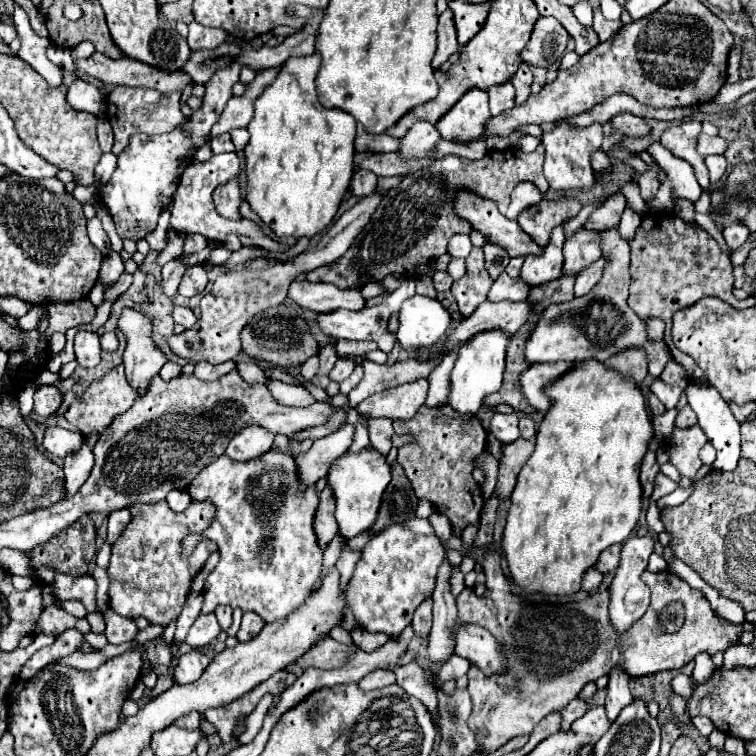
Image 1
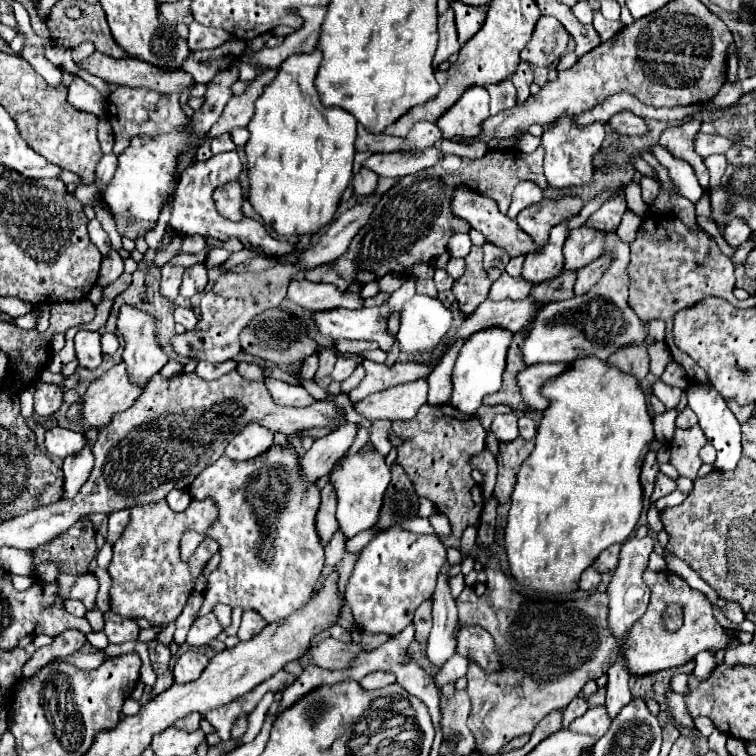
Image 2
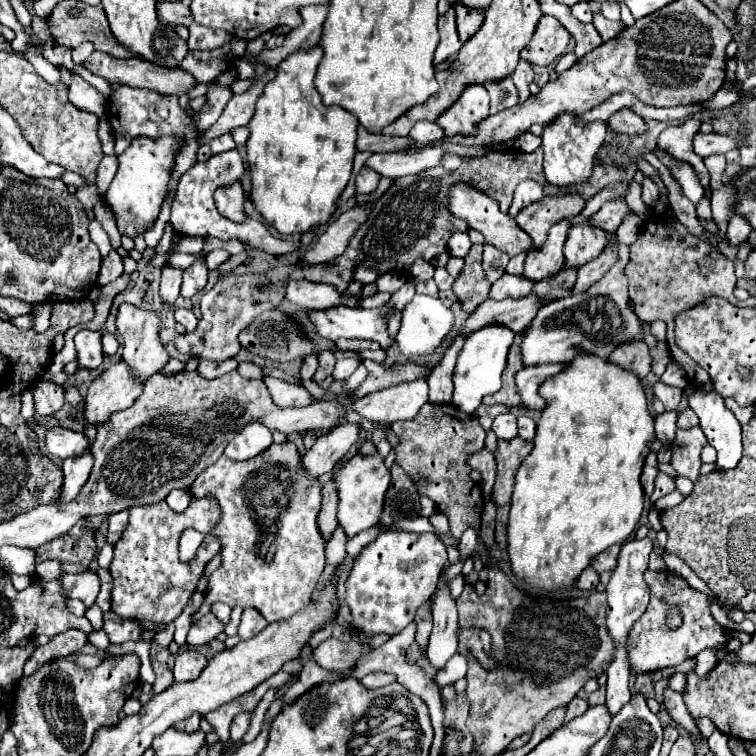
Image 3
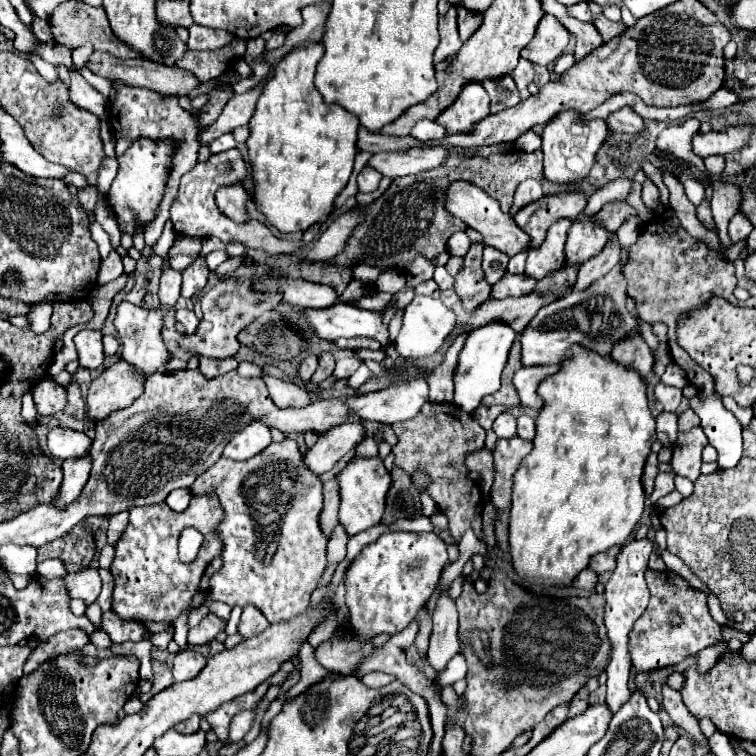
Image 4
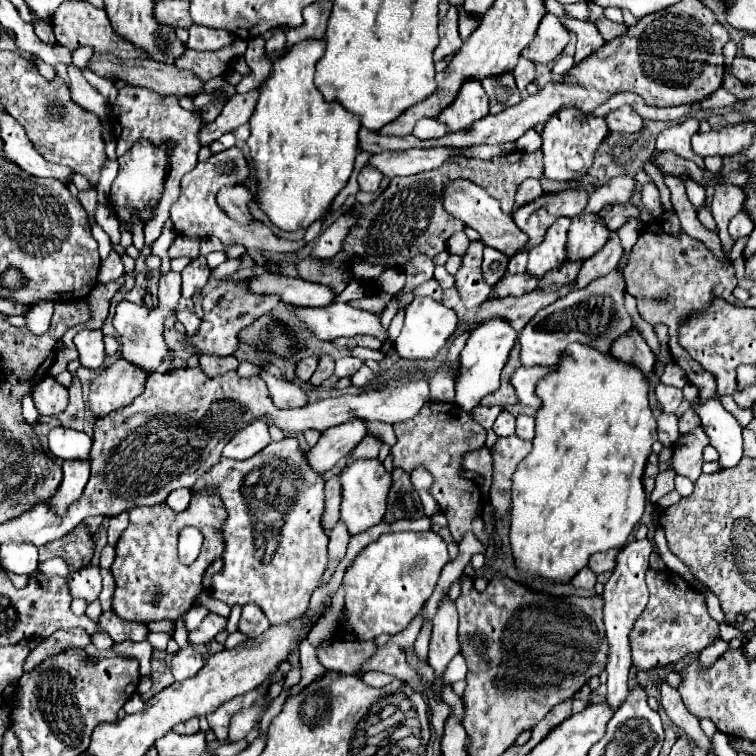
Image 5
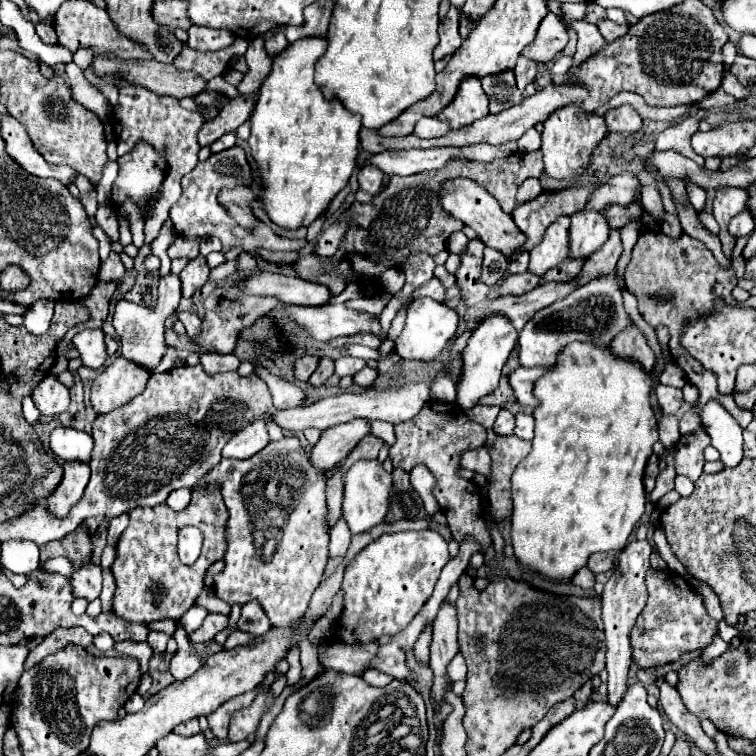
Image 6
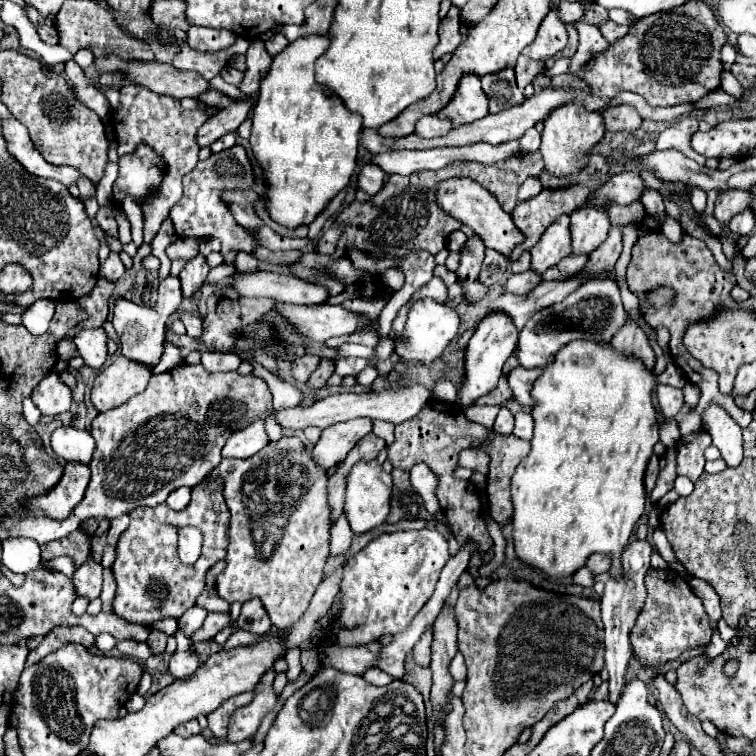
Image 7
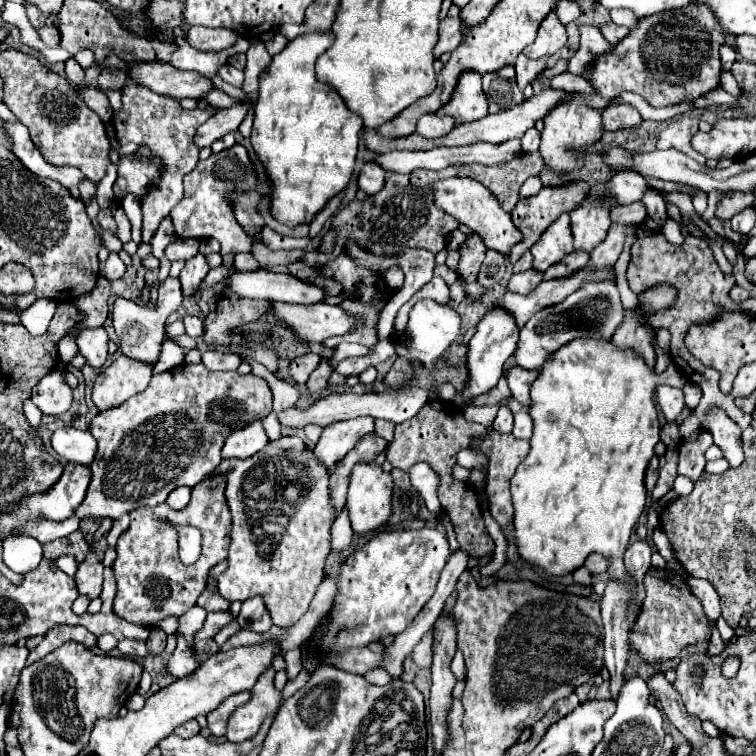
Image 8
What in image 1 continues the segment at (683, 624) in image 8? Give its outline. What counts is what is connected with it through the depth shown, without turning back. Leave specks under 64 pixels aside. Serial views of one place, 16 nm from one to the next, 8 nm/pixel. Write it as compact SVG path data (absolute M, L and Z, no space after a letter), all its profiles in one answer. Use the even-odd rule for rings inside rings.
M488 546L482 550L484 550L484 558L480 564L486 574L486 592L482 596L476 596L474 590L470 590L470 588L462 590L462 594L456 598L458 616L464 624L478 624L482 628L488 628L488 632L492 632L500 640L500 644L506 650L508 664L512 664L512 672L508 672L504 676L490 676L488 678L476 666L472 666L468 672L468 692L470 692L472 704L474 704L472 714L468 718L468 728L472 732L476 732L476 740L480 742L484 752L498 750L502 744L506 744L514 736L530 734L532 728L546 714L564 708L564 704L572 702L588 682L596 682L600 676L608 676L614 666L620 666L628 674L628 678L642 678L642 676L656 674L662 670L678 670L678 668L686 666L688 662L692 662L700 652L706 652L712 656L716 652L724 652L726 648L738 644L740 636L744 632L742 626L722 624L708 608L706 596L700 590L690 588L676 574L672 574L668 570L656 572L656 574L646 570L642 574L642 582L652 592L650 606L640 620L636 620L624 634L618 636L614 632L614 628L610 626L610 614L608 614L610 594L608 592L596 592L594 596L590 596L582 602L568 602L568 604L560 604L560 606L526 604L520 596L516 596L508 590L510 582L506 582L506 576L502 574L500 556L496 554L496 548ZM676 600L682 600L686 606L686 622L678 632L666 634L660 630L658 614L662 612L662 608L666 604L676 602Z

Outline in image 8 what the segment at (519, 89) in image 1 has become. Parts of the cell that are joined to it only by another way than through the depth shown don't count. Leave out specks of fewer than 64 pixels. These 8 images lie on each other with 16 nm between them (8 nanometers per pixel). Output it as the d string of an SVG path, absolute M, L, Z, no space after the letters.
M520 54L520 56L518 56L518 62L516 62L516 66L514 66L514 70L516 70L516 80L518 80L518 84L520 84L520 90L524 90L526 84L530 84L530 82L538 76L538 72L542 72L544 68L546 68L546 60L544 60L544 58L540 58L540 60L530 60L530 58L526 58L524 54Z

